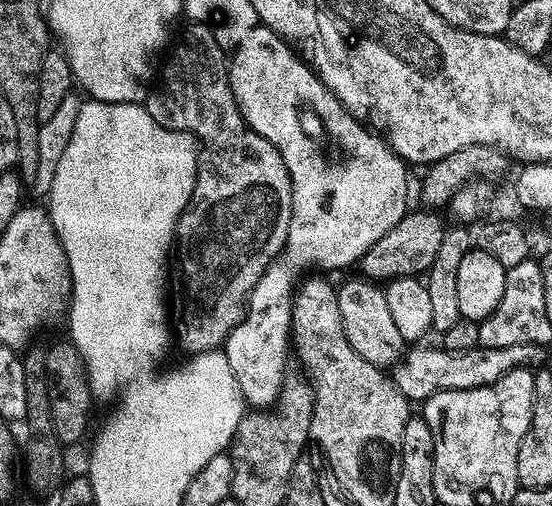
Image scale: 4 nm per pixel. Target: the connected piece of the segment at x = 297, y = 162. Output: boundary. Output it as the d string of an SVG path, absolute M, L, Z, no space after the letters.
M260 25L254 27L249 33L249 37L245 37L240 43L234 44L233 54L229 59L229 86L233 93L233 97L235 98L235 106L238 107L239 112L243 114L244 124L248 127L252 127L260 140L269 141L272 146L279 150L281 157L287 166L287 172L291 174L291 220L289 221L287 244L283 246L283 252L267 266L265 273L261 277L261 281L257 281L257 285L251 290L251 298L247 301L243 320L229 332L225 344L229 369L233 369L233 377L237 377L244 400L246 400L252 408L266 409L278 400L275 398L278 397L279 391L281 395L281 392L285 387L283 370L287 367L287 351L289 355L291 305L293 302L293 292L296 290L297 284L304 278L305 273L314 272L311 271L314 267L320 267L323 271L335 271L338 267L349 266L350 263L351 266L358 264L364 253L373 245L377 245L377 241L381 241L381 237L385 237L385 233L389 233L389 229L393 229L393 225L397 225L397 221L403 219L403 216L406 215L409 210L409 204L407 204L407 170L409 170L409 167L404 160L400 159L399 156L387 146L386 142L384 142L378 134L376 134L377 136L370 135L370 133L363 128L366 126L364 126L360 120L354 119L352 115L343 108L341 100L320 81L318 74L299 58L291 44L286 43L280 35L273 33L265 26Z

